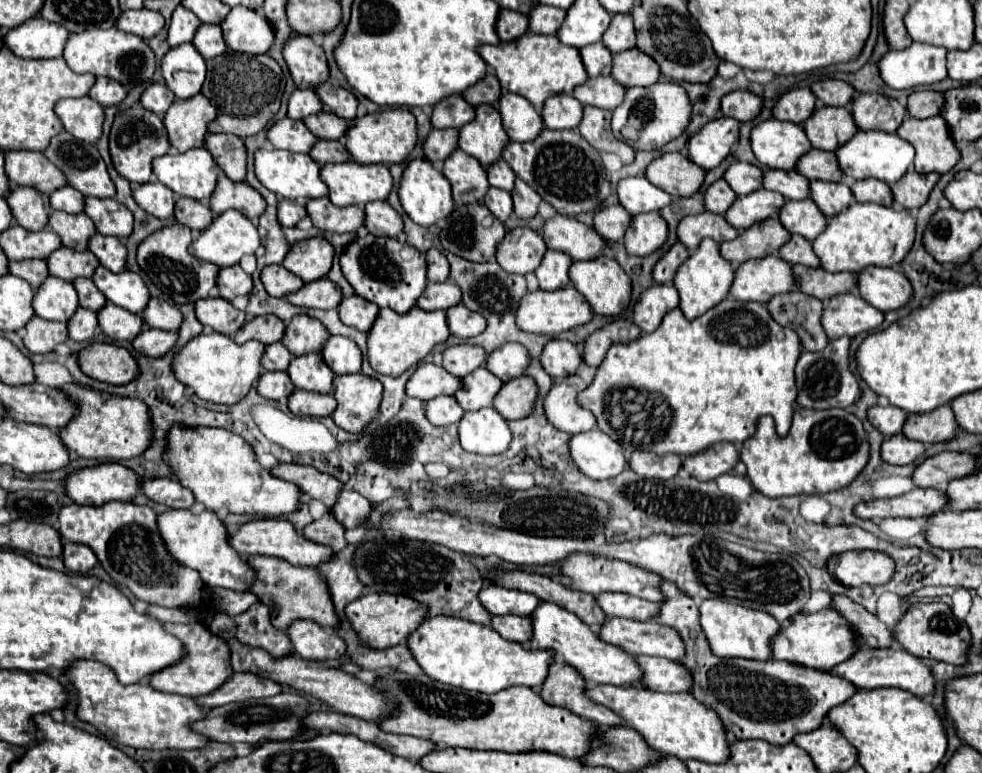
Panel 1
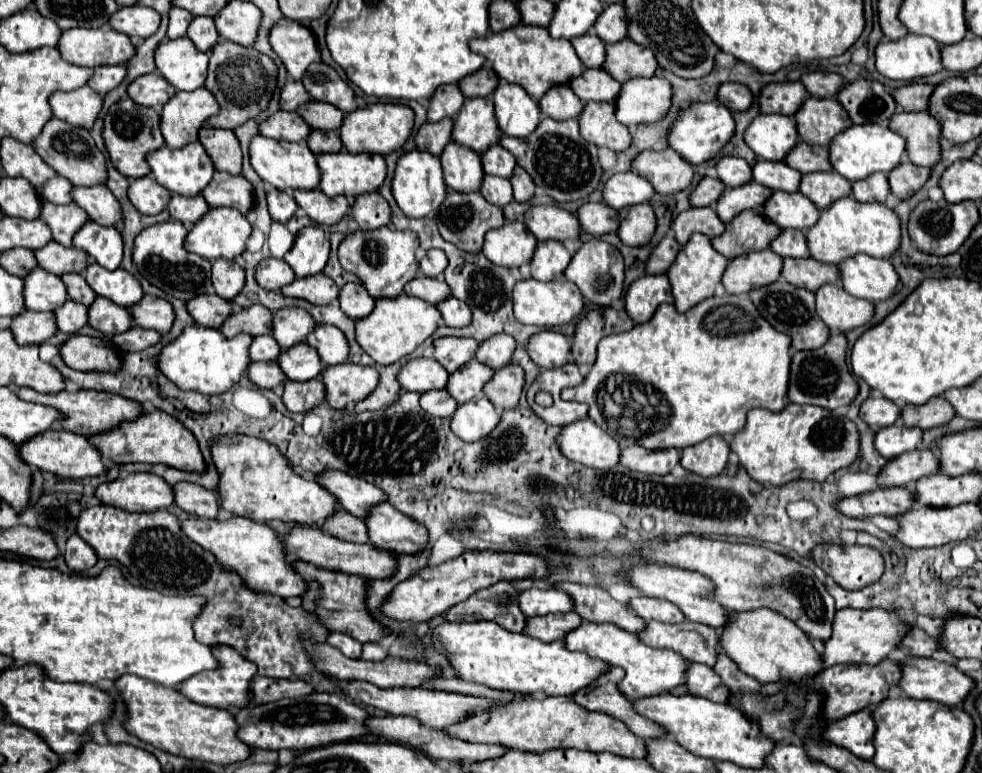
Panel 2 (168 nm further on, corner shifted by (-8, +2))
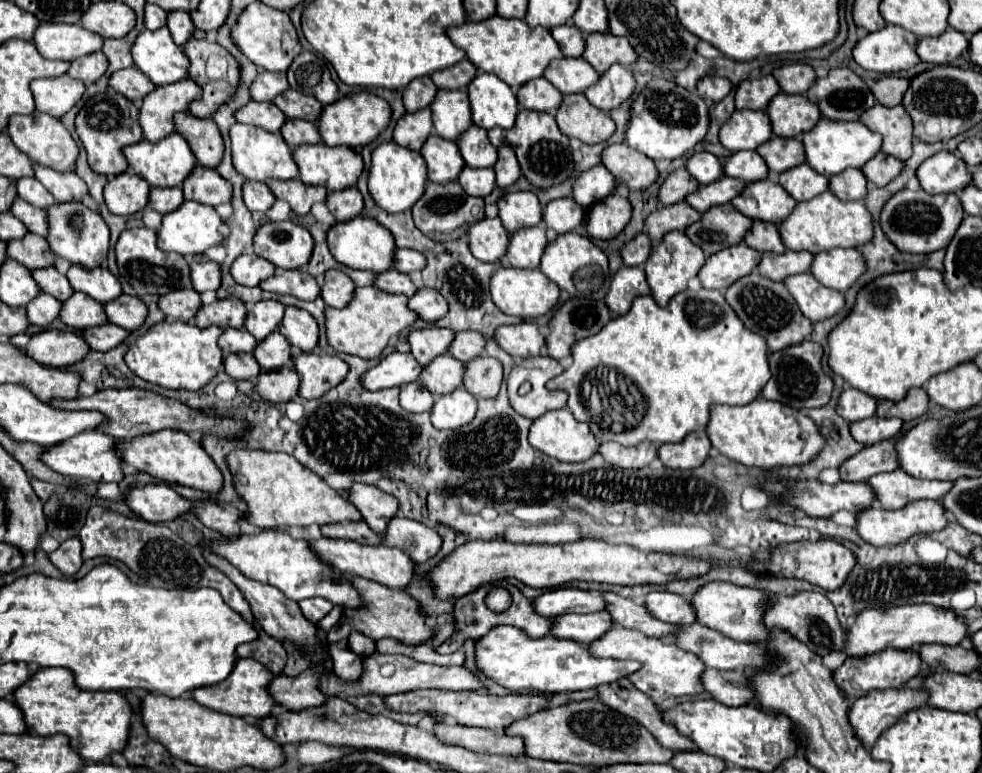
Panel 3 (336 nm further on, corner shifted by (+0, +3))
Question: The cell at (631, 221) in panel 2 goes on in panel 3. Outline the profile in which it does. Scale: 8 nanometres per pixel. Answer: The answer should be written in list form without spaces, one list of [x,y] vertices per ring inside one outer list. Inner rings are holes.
[[[618,191],[610,193],[606,199],[588,207],[586,233],[594,239],[612,239],[626,227],[630,217],[630,201],[622,197]]]

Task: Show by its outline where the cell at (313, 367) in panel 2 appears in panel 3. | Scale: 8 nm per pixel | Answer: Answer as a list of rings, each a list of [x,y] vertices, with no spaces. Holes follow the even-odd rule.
[[[278,331],[270,333],[264,341],[258,341],[252,355],[260,363],[262,371],[274,371],[274,369],[280,369],[292,361],[290,343]]]

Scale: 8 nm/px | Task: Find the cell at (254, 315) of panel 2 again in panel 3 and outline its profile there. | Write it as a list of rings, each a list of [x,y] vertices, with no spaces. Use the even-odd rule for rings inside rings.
[[[226,297],[226,299],[216,299],[210,305],[202,305],[194,317],[198,327],[234,327],[240,329],[244,325],[244,315],[246,307],[240,299]]]

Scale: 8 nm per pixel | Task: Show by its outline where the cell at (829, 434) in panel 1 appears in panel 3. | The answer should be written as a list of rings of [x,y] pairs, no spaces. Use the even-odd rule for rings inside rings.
[[[754,399],[742,407],[714,405],[710,409],[706,433],[712,447],[716,447],[722,455],[760,469],[808,463],[816,457],[816,453],[820,453],[820,447],[824,447],[820,431],[816,431],[816,425],[806,413],[766,399]]]

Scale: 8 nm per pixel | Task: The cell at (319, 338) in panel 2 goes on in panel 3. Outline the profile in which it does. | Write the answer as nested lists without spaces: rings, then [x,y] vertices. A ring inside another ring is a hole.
[[[286,307],[278,331],[298,351],[314,351],[318,343],[318,325],[314,317],[298,307]]]

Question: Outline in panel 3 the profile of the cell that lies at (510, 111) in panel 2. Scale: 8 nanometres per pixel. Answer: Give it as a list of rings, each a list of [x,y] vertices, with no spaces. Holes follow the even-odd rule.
[[[480,73],[468,85],[472,121],[478,127],[508,129],[516,121],[518,101],[512,89],[492,73]]]

